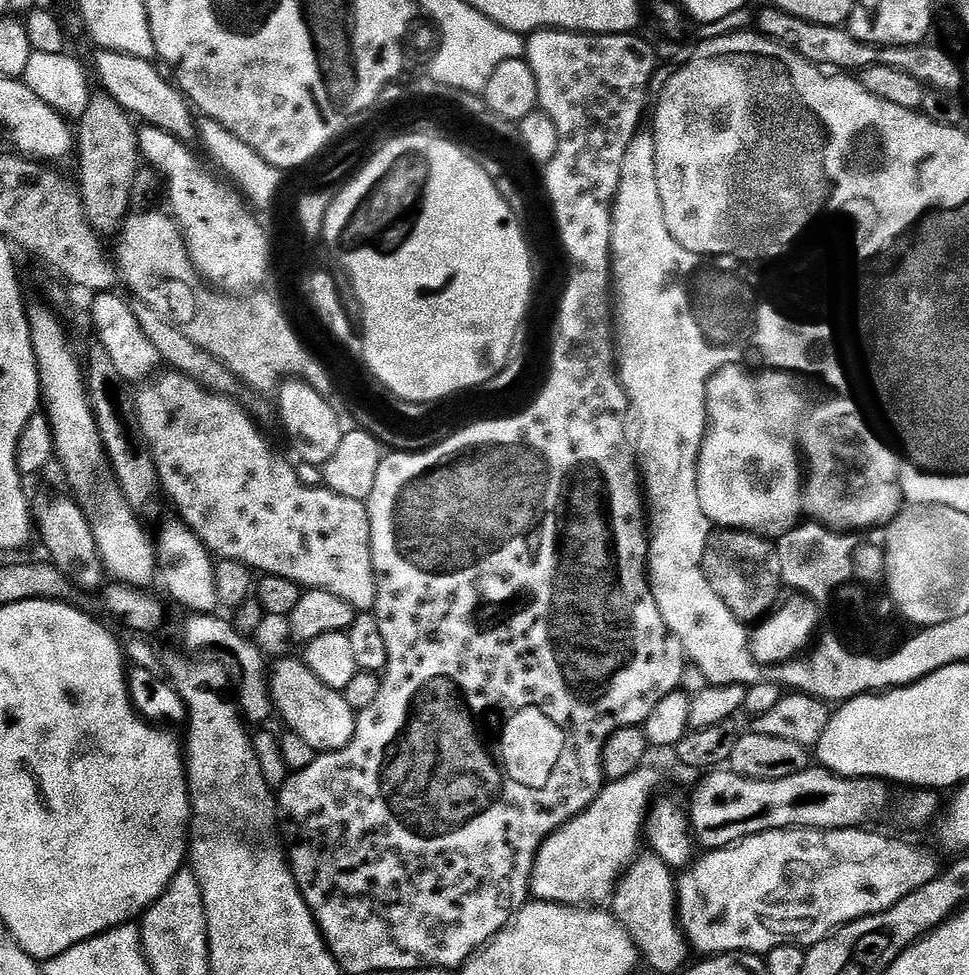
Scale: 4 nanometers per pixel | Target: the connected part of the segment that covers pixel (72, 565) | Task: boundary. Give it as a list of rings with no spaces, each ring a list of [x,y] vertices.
[[[52,498],[35,503],[33,519],[37,537],[41,538],[49,556],[49,561],[69,580],[71,587],[82,590],[99,589],[104,579],[103,564],[97,553],[91,521],[81,508],[68,498]]]

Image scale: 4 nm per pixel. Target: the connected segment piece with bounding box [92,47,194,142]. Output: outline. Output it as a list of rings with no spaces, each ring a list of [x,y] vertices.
[[[101,47],[100,52],[93,58],[92,64],[96,67],[96,76],[100,79],[103,91],[110,98],[114,98],[114,102],[118,102],[118,106],[122,106],[125,112],[133,118],[141,116],[145,125],[162,130],[166,134],[176,136],[179,140],[188,142],[194,136],[194,112],[190,107],[189,101],[183,92],[179,91],[177,85],[171,79],[168,80],[151,64],[150,61],[144,60],[140,64],[140,84],[136,84],[136,60],[131,51],[112,52],[109,48]]]

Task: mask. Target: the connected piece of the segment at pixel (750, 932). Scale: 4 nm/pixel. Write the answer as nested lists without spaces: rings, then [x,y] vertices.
[[[778,828],[775,832],[746,836],[727,848],[705,851],[704,857],[679,873],[676,886],[678,919],[689,945],[700,954],[767,954],[783,944],[811,946],[851,920],[893,908],[906,894],[926,886],[938,875],[936,862],[928,853],[900,840],[887,840],[876,832],[864,831],[868,830]]]

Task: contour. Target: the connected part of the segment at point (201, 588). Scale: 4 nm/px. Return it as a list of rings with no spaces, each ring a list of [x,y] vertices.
[[[173,520],[168,523],[156,537],[156,574],[153,580],[155,587],[166,592],[176,603],[188,609],[192,614],[210,614],[216,610],[219,602],[215,595],[214,564],[207,548],[183,524]]]

